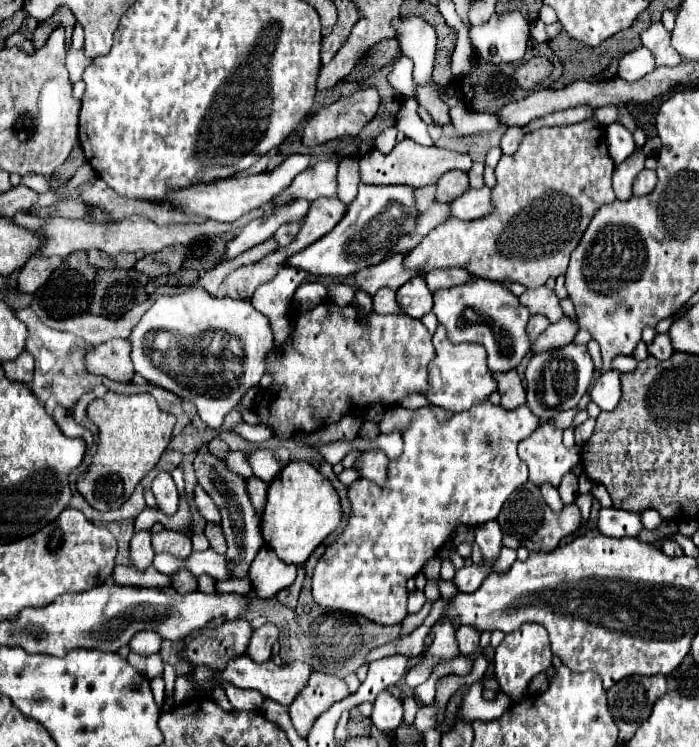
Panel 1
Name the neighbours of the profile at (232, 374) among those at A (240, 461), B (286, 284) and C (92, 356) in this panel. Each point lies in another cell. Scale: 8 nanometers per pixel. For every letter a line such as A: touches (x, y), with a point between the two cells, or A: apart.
A: apart
B: touches (267, 320)
C: touches (130, 355)

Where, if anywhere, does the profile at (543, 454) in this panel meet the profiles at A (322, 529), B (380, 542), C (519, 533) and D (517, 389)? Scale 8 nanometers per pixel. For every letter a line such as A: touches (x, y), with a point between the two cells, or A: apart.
A: apart
B: touches (519, 455)
C: touches (533, 483)
D: apart

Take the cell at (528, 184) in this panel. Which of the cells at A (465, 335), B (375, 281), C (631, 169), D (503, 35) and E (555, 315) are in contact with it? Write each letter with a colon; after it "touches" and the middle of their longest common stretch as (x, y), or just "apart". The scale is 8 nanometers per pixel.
A: touches (487, 278)
B: touches (408, 268)
C: touches (612, 184)
D: apart
E: touches (536, 286)

